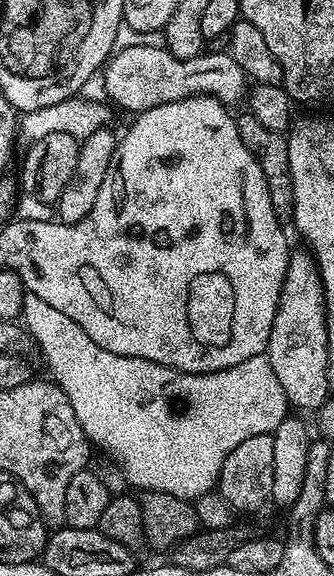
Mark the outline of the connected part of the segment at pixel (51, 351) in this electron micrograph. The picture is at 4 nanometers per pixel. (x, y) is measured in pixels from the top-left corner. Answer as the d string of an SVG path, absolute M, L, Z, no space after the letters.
M27 295L26 299L22 301L21 319L26 320L26 328L30 331L31 338L38 343L38 348L42 351L42 356L46 359L51 374L54 375L51 376L53 383L59 384L64 390L68 402L72 402L72 410L76 410L76 418L80 422L87 440L97 447L99 444L104 451L111 452L118 459L118 464L122 467L127 482L132 487L138 488L137 490L163 492L164 494L172 494L181 500L193 502L217 485L218 475L224 466L224 458L228 454L232 454L232 450L236 450L236 446L240 446L240 442L244 442L244 438L273 434L276 426L288 415L284 386L280 386L280 378L276 378L276 374L272 370L269 355L253 356L248 358L248 362L240 362L228 370L220 370L219 372L205 372L204 374L178 372L175 368L160 366L156 362L148 362L144 358L112 354L112 350L104 350L100 346L96 346L96 342L92 342L92 338L88 338L88 334L84 334L84 330L80 330L80 326L76 326L76 322L72 322L72 318L68 318L68 314L60 314L60 310L55 310L53 306L48 306L48 302L35 296Z

